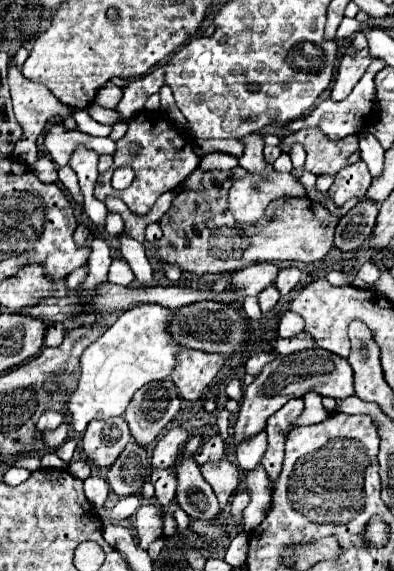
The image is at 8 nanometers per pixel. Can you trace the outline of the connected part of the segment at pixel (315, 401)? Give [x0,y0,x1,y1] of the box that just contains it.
[289,394,329,430]

